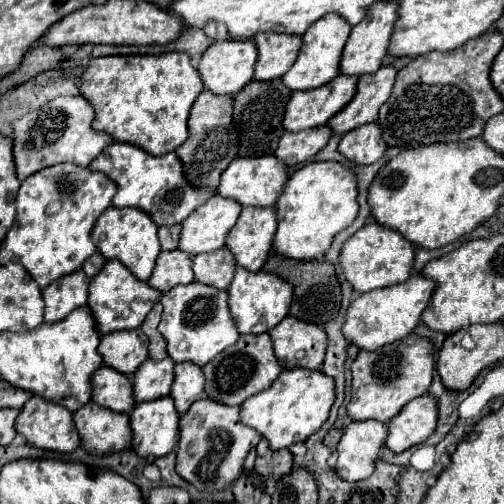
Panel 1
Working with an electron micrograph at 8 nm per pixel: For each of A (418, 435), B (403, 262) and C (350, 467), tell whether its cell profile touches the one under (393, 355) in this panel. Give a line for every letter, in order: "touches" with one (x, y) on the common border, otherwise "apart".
A: touches (405, 404)
B: apart
C: touches (371, 419)

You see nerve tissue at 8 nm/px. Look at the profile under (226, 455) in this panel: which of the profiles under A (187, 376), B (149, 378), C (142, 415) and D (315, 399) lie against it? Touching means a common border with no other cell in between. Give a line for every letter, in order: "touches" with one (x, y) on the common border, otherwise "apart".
A: touches (191, 404)
B: apart
C: touches (179, 432)
D: touches (247, 425)

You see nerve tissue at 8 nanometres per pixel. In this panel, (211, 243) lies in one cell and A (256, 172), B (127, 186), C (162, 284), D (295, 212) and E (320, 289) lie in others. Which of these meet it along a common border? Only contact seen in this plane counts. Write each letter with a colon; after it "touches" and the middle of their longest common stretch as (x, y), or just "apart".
A: touches (230, 198)
B: touches (199, 206)
C: touches (185, 251)
D: apart
E: apart

